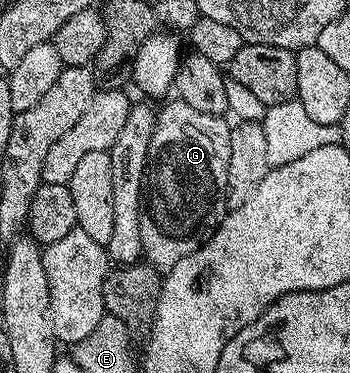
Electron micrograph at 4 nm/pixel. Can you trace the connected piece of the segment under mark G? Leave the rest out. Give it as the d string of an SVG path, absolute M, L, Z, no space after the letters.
M170 100L154 118L140 203L142 256L145 264L163 275L184 255L199 249L218 226L226 204L228 154L232 148L232 125L225 116L204 115L188 103Z

